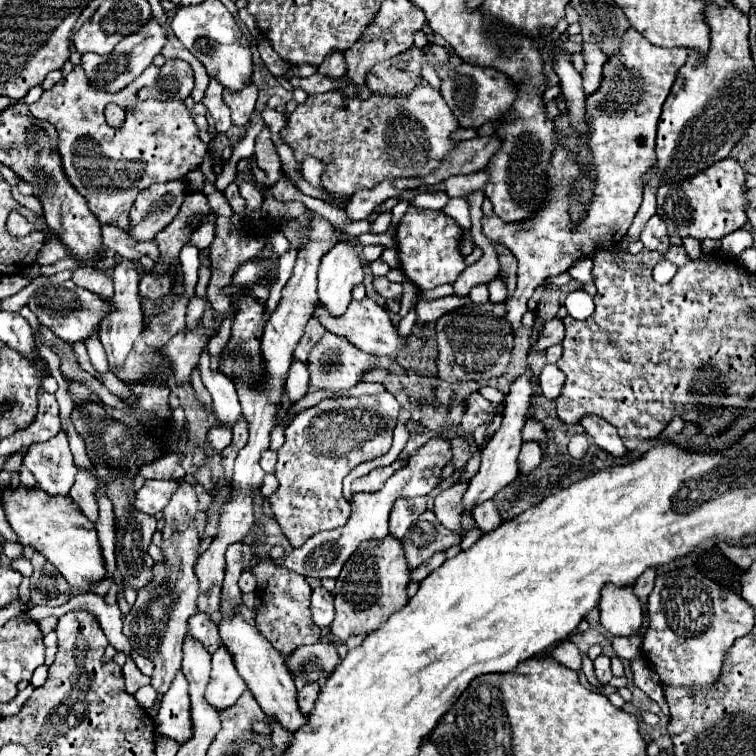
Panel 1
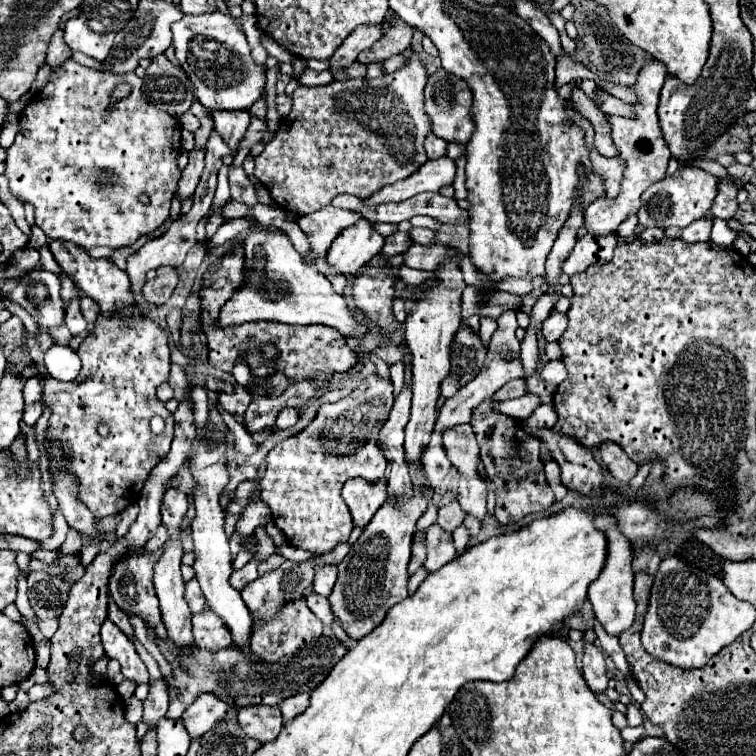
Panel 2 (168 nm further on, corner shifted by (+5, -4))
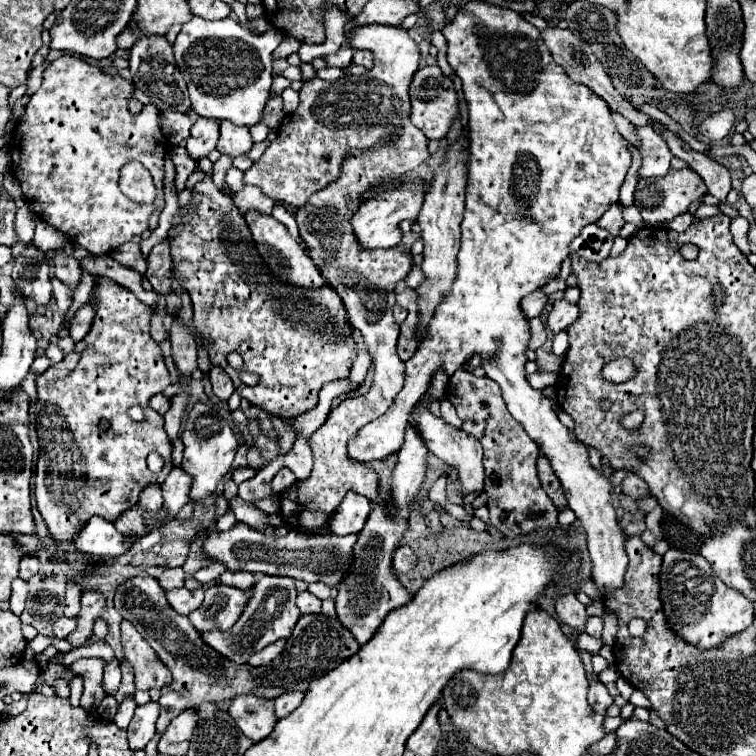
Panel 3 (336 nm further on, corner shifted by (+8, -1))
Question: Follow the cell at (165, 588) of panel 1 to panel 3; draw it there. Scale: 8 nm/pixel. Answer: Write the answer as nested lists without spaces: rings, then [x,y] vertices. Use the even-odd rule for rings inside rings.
[[[149,701],[135,709],[133,721],[129,723],[129,747],[143,749],[155,737],[155,721],[159,717],[159,703]]]

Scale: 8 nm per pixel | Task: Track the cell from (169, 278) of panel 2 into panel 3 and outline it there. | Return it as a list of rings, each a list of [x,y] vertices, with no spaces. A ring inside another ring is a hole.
[[[159,243],[151,249],[151,253],[147,257],[147,273],[145,275],[157,295],[167,297],[167,293],[171,293],[173,265],[171,265],[171,255],[169,255],[167,243]]]

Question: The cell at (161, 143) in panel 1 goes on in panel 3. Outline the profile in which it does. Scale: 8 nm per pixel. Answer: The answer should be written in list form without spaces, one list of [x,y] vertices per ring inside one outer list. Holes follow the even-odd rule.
[[[59,57],[47,65],[43,71],[43,85],[31,95],[25,115],[17,121],[13,137],[7,145],[13,159],[13,173],[21,183],[21,191],[33,211],[65,233],[71,243],[85,247],[93,255],[109,253],[119,245],[141,235],[149,227],[149,217],[157,207],[165,205],[165,155],[171,151],[171,143],[161,131],[159,111],[153,103],[143,105],[141,113],[129,111],[129,101],[133,99],[135,85],[119,75],[109,75],[101,67],[93,67],[79,57]],[[139,161],[153,173],[157,199],[151,205],[141,205],[127,199],[119,191],[119,169],[129,163]]]

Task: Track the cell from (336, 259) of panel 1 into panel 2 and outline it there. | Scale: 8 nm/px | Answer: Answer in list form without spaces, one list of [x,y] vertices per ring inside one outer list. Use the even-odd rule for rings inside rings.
[[[360,218],[356,224],[344,228],[340,236],[332,242],[326,258],[334,270],[344,276],[358,272],[364,264],[380,254],[384,246],[384,236],[374,230],[374,224]]]

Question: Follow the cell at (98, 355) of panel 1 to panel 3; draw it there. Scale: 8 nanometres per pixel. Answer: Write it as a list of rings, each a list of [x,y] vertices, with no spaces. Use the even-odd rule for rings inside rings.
[[[57,255],[53,259],[53,263],[55,263],[55,277],[59,281],[63,281],[71,291],[77,291],[77,287],[81,283],[81,275],[83,275],[81,263],[67,255]]]

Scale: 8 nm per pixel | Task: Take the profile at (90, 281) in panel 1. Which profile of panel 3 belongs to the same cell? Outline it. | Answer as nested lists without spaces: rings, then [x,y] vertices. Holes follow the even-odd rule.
[[[87,303],[81,309],[77,309],[77,313],[73,315],[73,319],[69,323],[69,335],[75,341],[81,341],[85,337],[85,333],[89,331],[91,321],[93,321],[93,307]]]

